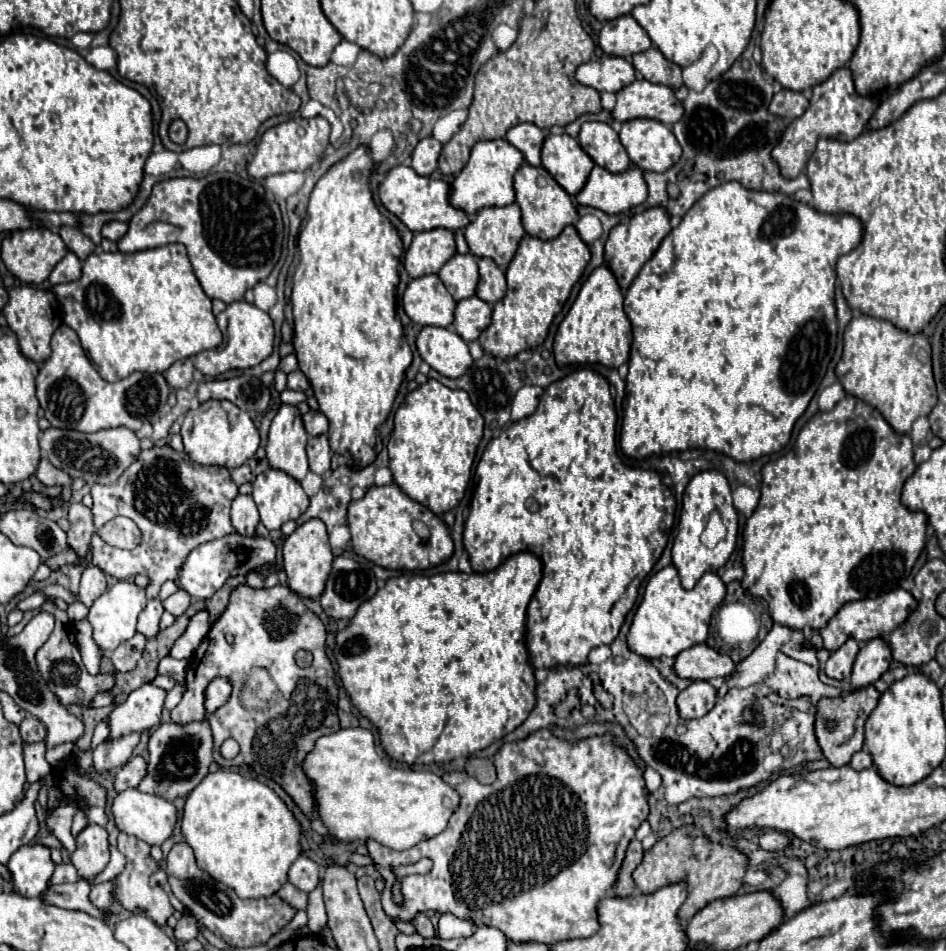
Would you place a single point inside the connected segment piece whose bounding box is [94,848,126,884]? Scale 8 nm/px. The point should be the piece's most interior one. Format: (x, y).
(116, 864)

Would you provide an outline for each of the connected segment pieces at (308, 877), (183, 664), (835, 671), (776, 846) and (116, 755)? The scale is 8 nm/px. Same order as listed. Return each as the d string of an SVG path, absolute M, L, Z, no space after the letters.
M300 856L300 858L292 864L292 868L290 868L290 872L288 872L288 880L290 880L296 888L300 888L300 890L304 890L304 892L312 892L312 890L318 886L318 882L320 882L320 866L318 866L312 858Z
M166 656L164 660L160 660L160 666L158 666L158 674L168 674L172 676L176 682L184 684L186 680L186 670L188 670L188 662L190 660L176 660L172 656Z
M848 638L838 650L834 650L824 666L824 672L828 678L836 678L836 680L848 680L852 674L852 666L858 654L858 642L854 638Z
M762 830L760 832L760 848L768 850L768 852L778 852L784 850L790 844L790 840L776 830Z
M130 732L120 738L108 738L100 746L94 748L94 770L114 770L128 762L132 756L132 750L140 742L140 732Z

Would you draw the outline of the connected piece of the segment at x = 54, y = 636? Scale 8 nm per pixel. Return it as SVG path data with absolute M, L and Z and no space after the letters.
M44 604L40 610L44 612L50 612L54 614L56 618L56 628L54 632L50 634L48 642L38 650L36 654L36 664L38 664L38 670L42 674L42 678L46 680L48 688L60 698L60 702L64 706L72 706L72 704L78 704L78 706L84 706L84 708L90 708L92 706L92 700L96 694L100 692L108 692L114 688L114 676L112 674L104 674L104 672L98 672L96 676L92 676L82 658L80 658L80 652L78 652L78 646L76 646L76 636L74 636L74 628L68 620L64 620L64 612L54 606L54 604Z

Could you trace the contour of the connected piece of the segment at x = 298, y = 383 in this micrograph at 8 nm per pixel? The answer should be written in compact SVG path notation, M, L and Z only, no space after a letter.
M294 370L294 372L290 372L288 374L288 388L290 390L308 390L308 380L306 380L306 376L300 372L300 370Z

